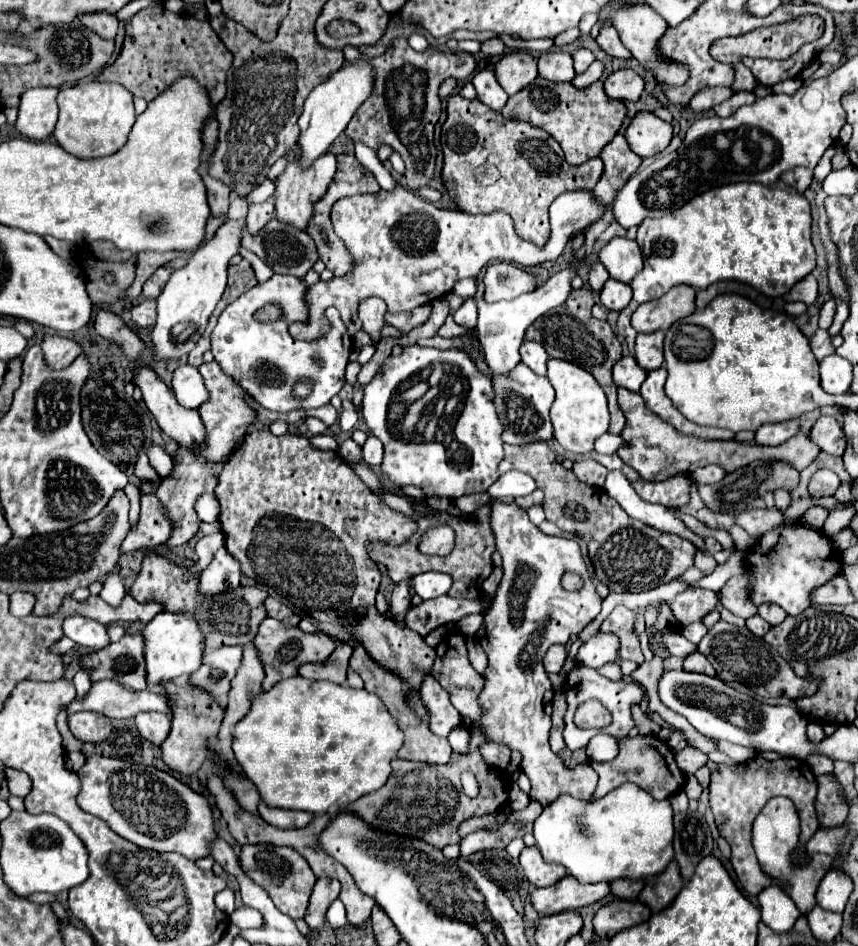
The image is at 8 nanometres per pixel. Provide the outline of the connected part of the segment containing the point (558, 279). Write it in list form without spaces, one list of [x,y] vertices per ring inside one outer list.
[[[573,258],[571,268],[555,272],[541,288],[537,288],[535,292],[527,292],[515,300],[509,302],[485,302],[483,298],[475,298],[477,308],[479,308],[479,322],[477,322],[477,330],[479,330],[479,342],[481,342],[481,350],[483,350],[483,358],[485,364],[489,368],[491,374],[507,374],[511,372],[519,362],[519,346],[525,340],[525,332],[527,328],[545,312],[561,306],[569,292],[571,292],[571,278],[575,276],[575,264],[579,262],[579,258]]]

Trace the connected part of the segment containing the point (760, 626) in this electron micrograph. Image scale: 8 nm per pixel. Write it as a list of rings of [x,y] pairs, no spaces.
[[[751,616],[751,618],[747,618],[747,628],[749,628],[755,636],[765,636],[771,626],[769,626],[761,616]]]

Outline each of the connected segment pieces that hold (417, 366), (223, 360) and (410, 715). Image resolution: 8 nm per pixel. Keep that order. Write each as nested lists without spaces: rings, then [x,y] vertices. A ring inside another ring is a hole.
[[[405,346],[399,356],[389,356],[377,370],[375,378],[365,386],[365,396],[363,396],[363,418],[369,426],[369,430],[383,442],[385,446],[385,460],[381,464],[383,474],[397,486],[419,486],[423,488],[429,496],[447,496],[447,498],[459,498],[465,494],[475,494],[475,492],[487,492],[489,486],[499,478],[499,462],[503,460],[503,424],[497,416],[495,404],[493,404],[495,392],[491,386],[491,378],[483,374],[475,362],[459,350],[423,350],[421,346]],[[435,364],[443,364],[445,372],[441,378],[441,406],[435,406],[435,412],[429,414],[429,434],[407,434],[405,442],[405,428],[403,420],[395,420],[391,414],[391,404],[393,404],[393,390],[399,390],[403,386],[403,378],[413,378],[425,368],[433,368]]]
[[[275,274],[271,280],[257,284],[235,302],[231,302],[217,320],[215,330],[211,332],[211,352],[221,366],[221,370],[235,380],[255,402],[273,412],[291,412],[295,408],[319,408],[329,404],[329,400],[341,392],[345,384],[345,366],[353,348],[353,340],[347,334],[345,324],[339,318],[335,308],[327,308],[329,332],[325,338],[313,342],[301,342],[289,336],[287,326],[295,320],[305,320],[305,286],[295,276]],[[265,304],[277,304],[283,314],[279,320],[259,322],[255,312]],[[299,380],[313,380],[317,388],[309,396],[297,398],[293,386]]]
[[[357,644],[353,648],[353,656],[351,656],[351,668],[363,678],[365,682],[365,690],[377,694],[383,704],[387,706],[387,710],[391,712],[391,716],[397,718],[399,728],[405,732],[405,744],[399,750],[399,758],[401,760],[419,760],[419,762],[429,762],[429,764],[447,764],[449,756],[451,756],[451,746],[445,738],[435,736],[429,730],[429,720],[427,720],[427,708],[423,708],[421,700],[419,700],[419,692],[411,690],[407,682],[403,682],[401,676],[397,676],[395,672],[391,672],[389,668],[377,664],[367,650],[363,648],[363,644]]]

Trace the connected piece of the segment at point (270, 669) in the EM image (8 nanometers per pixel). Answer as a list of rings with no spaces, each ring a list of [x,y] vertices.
[[[265,618],[259,626],[259,634],[253,640],[253,646],[257,648],[261,656],[261,664],[265,670],[263,690],[271,690],[271,686],[283,678],[297,676],[297,670],[301,664],[307,662],[323,662],[327,656],[335,650],[335,642],[327,634],[307,634],[297,626],[287,626],[275,618]]]

